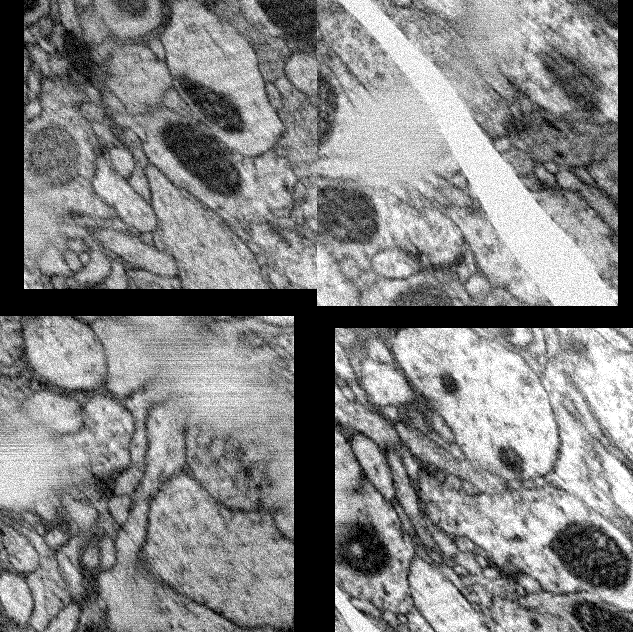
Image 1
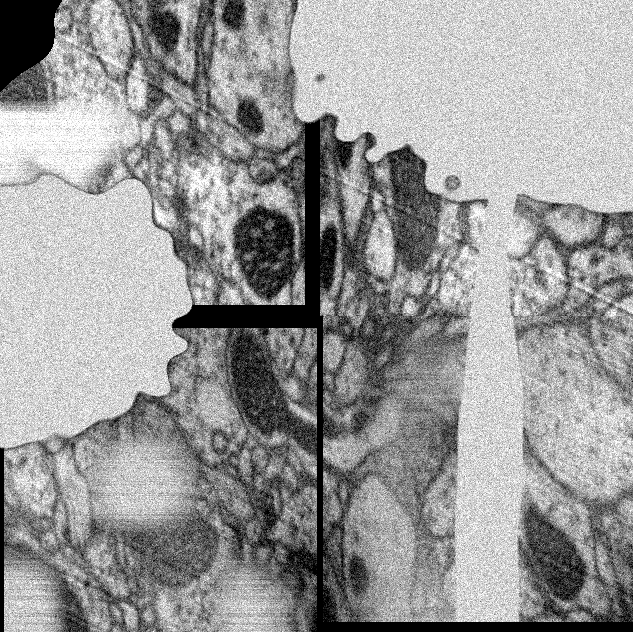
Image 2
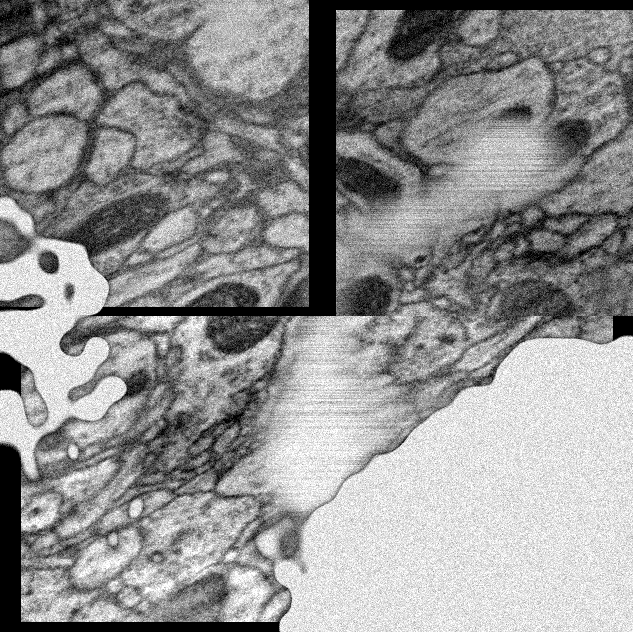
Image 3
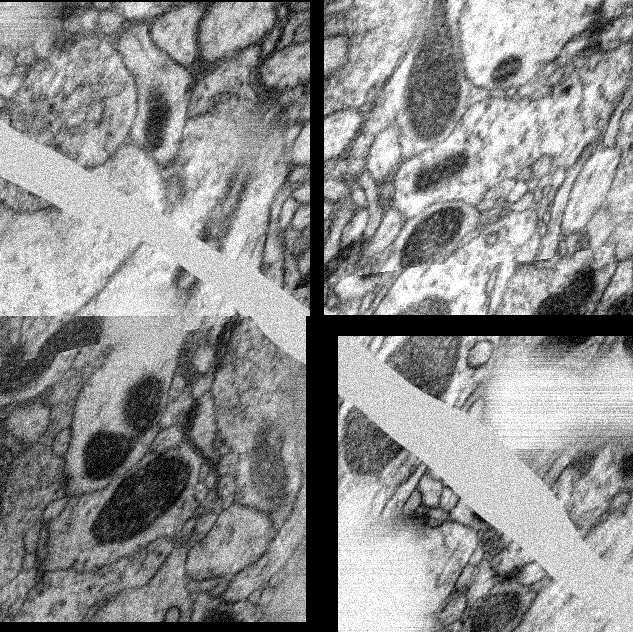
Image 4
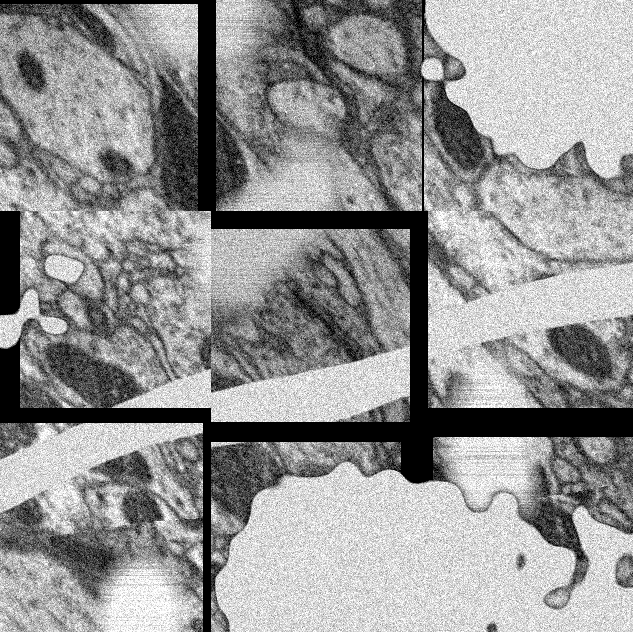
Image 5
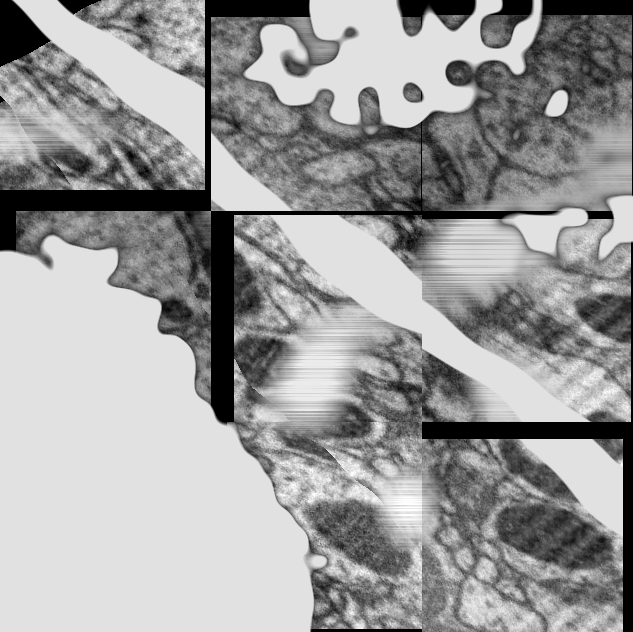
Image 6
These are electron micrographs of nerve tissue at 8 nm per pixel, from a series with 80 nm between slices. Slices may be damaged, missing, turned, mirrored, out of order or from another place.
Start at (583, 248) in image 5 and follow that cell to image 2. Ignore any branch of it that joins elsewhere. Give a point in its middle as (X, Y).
(582, 425)

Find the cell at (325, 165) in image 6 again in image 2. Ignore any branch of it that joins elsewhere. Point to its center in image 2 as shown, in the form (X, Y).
(514, 234)

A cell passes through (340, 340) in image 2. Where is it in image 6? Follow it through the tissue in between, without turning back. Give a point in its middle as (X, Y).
(366, 363)

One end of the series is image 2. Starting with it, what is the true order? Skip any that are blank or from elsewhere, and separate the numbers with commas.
2, 3, 1, 6, 4, 5

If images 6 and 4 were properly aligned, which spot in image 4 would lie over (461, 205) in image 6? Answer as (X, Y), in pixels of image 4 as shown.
(195, 155)

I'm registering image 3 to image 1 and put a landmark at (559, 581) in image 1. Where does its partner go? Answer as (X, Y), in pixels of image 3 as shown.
(265, 353)

